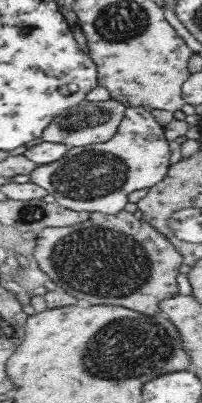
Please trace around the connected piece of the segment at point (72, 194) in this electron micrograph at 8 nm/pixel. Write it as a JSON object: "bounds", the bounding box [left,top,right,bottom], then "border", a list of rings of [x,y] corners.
{"bounds":[29,107,171,215],"border":[[[129,107],[110,141],[71,147],[62,159],[37,165],[29,173],[29,181],[42,187],[63,208],[116,215],[128,203],[128,195],[149,189],[166,177],[171,166],[168,142],[164,128],[146,108]]]}

